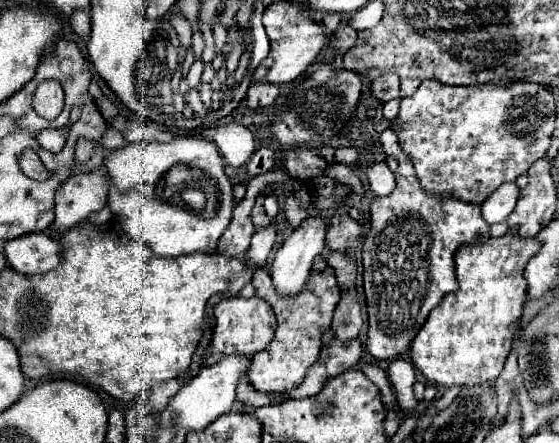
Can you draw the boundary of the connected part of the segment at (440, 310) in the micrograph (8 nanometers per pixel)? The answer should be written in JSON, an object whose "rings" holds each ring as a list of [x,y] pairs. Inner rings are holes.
{"rings":[[[505,234],[483,244],[465,244],[455,254],[459,290],[431,310],[411,344],[411,360],[421,374],[443,386],[475,386],[495,380],[511,352],[515,328],[523,316],[527,284],[523,270],[541,250],[537,238]]]}

